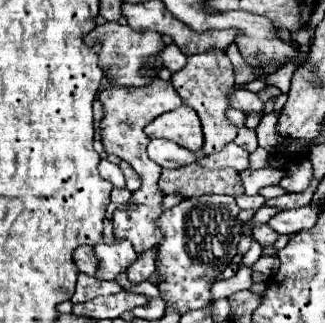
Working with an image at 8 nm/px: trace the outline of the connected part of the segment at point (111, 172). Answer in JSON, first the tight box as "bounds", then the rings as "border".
{"bounds":[100,159,126,189],"border":[[[102,159],[102,161],[100,161],[100,175],[102,175],[106,181],[110,181],[114,187],[118,187],[118,189],[124,189],[124,187],[126,187],[120,167],[114,165],[114,163],[110,163],[108,159]]]}

